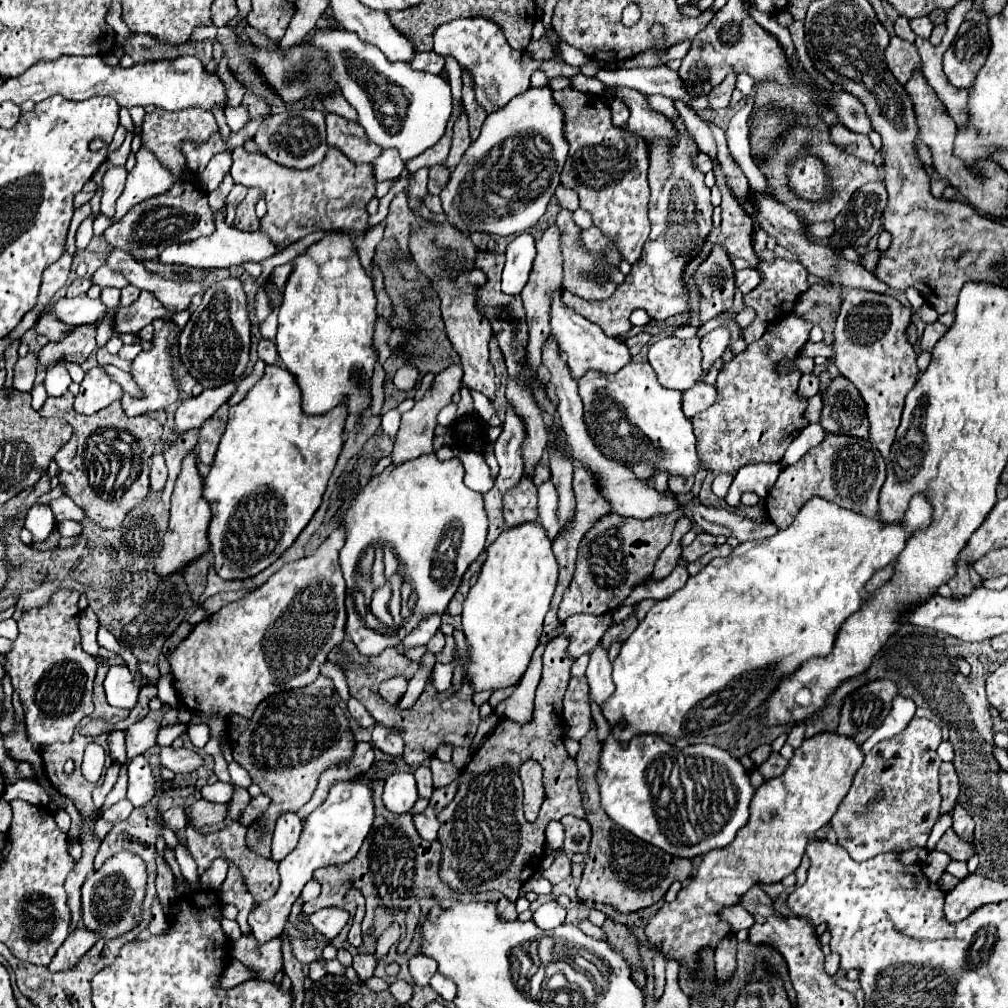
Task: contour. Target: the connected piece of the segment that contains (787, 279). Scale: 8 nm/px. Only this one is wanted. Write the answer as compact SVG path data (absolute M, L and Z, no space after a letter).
M779 258L775 262L765 262L763 260L759 264L759 268L763 270L765 276L763 276L761 284L751 294L745 296L745 306L753 308L757 312L757 320L743 330L743 338L745 338L747 344L757 342L763 336L767 322L787 318L791 314L793 306L795 306L797 296L801 296L801 292L805 292L805 288L809 288L809 284L807 284L807 270L797 260L783 260L783 258Z

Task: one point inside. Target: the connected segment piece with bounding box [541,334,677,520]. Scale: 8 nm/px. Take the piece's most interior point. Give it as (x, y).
(629, 496)

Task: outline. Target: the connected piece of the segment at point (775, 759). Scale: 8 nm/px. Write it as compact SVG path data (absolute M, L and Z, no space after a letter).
M771 752L771 756L759 766L759 772L765 780L769 780L769 778L775 778L781 772L785 772L785 768L787 768L787 760L781 758L779 752Z

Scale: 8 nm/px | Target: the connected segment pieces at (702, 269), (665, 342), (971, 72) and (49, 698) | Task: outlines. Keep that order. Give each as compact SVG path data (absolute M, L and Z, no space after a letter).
M713 244L711 254L699 266L693 276L699 292L699 320L707 322L719 312L725 312L733 306L735 294L735 266L729 260L729 254Z
M665 336L651 344L649 364L657 372L661 384L671 390L689 390L703 376L699 338L681 340Z
M985 18L965 20L943 58L943 70L957 88L969 88L985 64L991 50L991 38Z
M61 590L45 608L35 608L33 612L25 612L19 618L19 636L13 642L13 650L7 652L7 662L9 662L9 678L13 682L13 688L19 690L23 712L25 712L25 726L29 740L33 744L45 746L45 744L69 744L75 728L93 712L93 700L91 700L91 690L93 690L93 680L95 680L95 670L97 662L93 656L85 654L79 646L79 608L77 608L79 592L69 592Z

